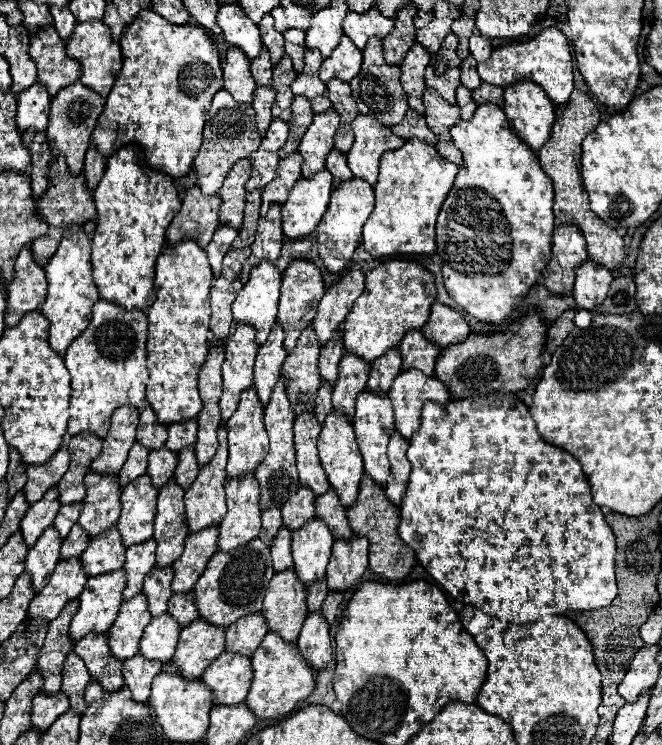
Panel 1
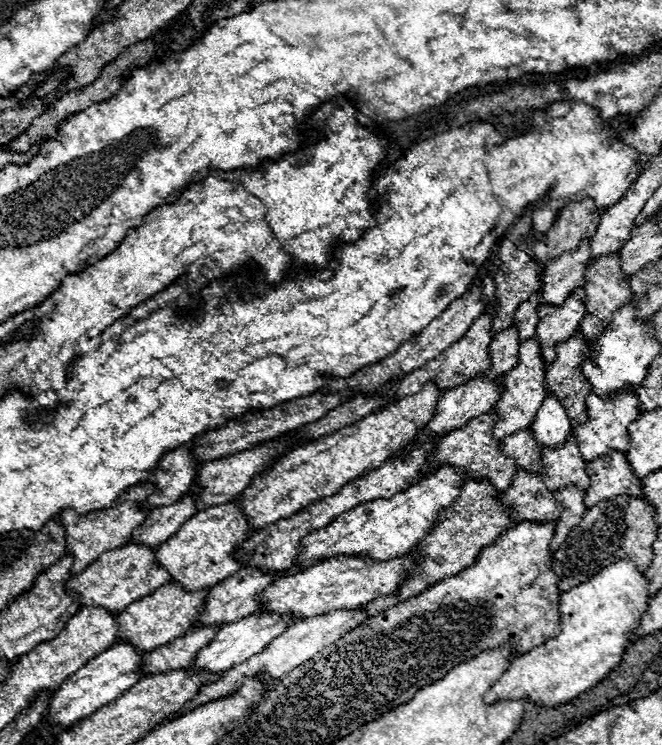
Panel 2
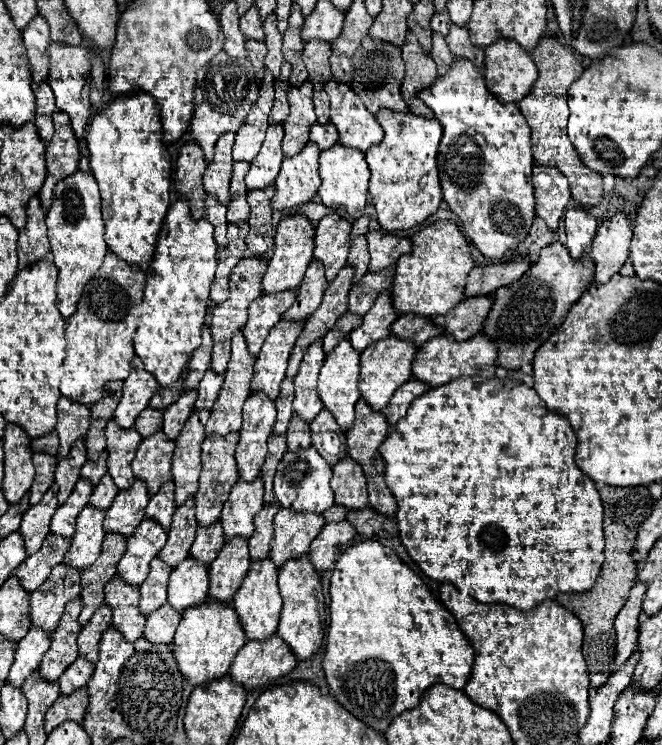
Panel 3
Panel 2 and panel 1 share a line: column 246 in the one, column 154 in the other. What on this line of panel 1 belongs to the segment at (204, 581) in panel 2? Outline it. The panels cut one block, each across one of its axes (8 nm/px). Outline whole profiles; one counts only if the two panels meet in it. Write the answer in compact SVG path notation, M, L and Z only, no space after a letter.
M172 478L158 494L158 512L154 520L154 540L158 542L156 566L170 566L182 554L186 534L184 490Z

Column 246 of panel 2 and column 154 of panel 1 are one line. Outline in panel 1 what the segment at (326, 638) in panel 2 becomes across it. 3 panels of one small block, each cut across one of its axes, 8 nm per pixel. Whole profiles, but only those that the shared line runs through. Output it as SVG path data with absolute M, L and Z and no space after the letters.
M142 654L124 660L124 684L130 688L136 702L148 702L152 680L160 670L160 660L148 660Z

